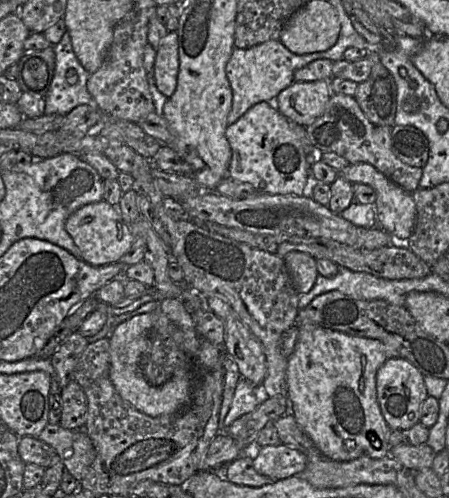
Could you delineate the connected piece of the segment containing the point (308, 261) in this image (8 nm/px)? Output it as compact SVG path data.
M294 251L284 257L300 294L309 293L319 277L317 260L311 255Z

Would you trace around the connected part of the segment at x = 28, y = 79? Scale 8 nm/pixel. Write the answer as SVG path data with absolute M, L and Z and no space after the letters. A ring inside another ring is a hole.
M53 45L43 50L25 53L17 62L19 72L16 80L21 90L45 96L53 80L55 59Z

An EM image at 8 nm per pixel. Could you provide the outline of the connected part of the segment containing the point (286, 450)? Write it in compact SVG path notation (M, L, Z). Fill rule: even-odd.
M282 443L270 445L260 449L253 466L259 474L278 481L303 472L306 467L306 456L301 451Z

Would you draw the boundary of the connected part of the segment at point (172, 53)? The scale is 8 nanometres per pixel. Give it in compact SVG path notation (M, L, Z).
M168 31L156 50L154 79L159 91L170 97L176 90L179 73L178 34Z

